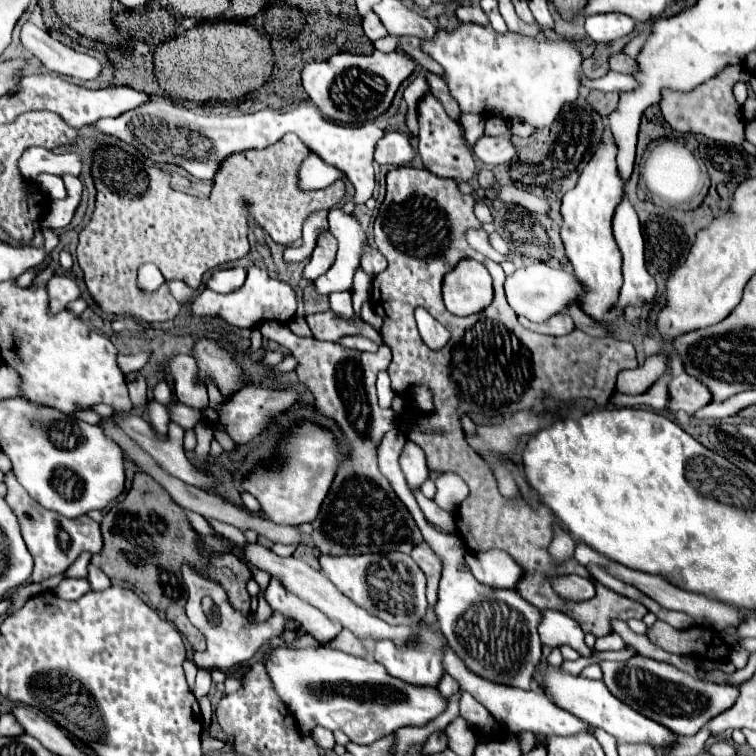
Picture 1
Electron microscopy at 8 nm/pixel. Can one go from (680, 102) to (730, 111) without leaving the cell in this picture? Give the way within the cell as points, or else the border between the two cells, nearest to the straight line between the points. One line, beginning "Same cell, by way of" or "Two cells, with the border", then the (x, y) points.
Same cell, by way of (708, 113)

